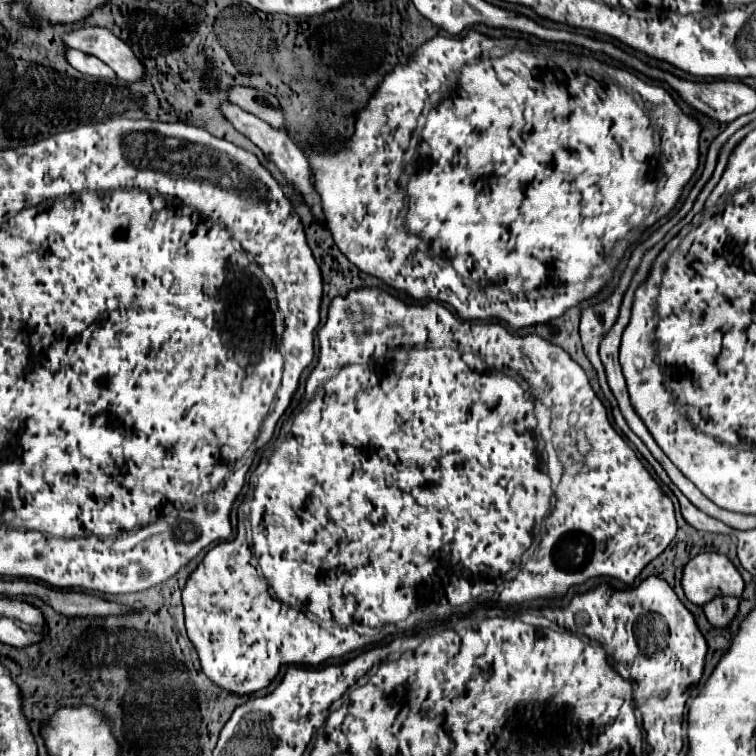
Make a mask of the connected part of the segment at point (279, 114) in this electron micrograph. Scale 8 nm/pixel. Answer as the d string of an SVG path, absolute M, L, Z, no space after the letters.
M232 87L228 99L238 107L242 107L244 111L260 117L274 129L286 129L284 111L278 105L278 99L268 99L264 91L250 89L250 87Z

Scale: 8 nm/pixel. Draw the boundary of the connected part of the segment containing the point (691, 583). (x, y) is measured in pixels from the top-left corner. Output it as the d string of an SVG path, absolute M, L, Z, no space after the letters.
M702 553L684 567L684 593L694 605L706 605L714 597L742 597L744 581L726 555Z

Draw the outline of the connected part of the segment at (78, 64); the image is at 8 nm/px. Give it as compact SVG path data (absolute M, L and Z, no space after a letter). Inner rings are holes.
M68 49L68 51L66 51L66 57L68 57L68 61L72 63L74 69L78 69L78 71L82 71L82 73L86 73L86 75L104 77L104 79L116 77L116 73L114 73L106 63L102 63L102 61L96 59L96 57L90 57L90 55L80 53L80 51L76 51L76 49Z

